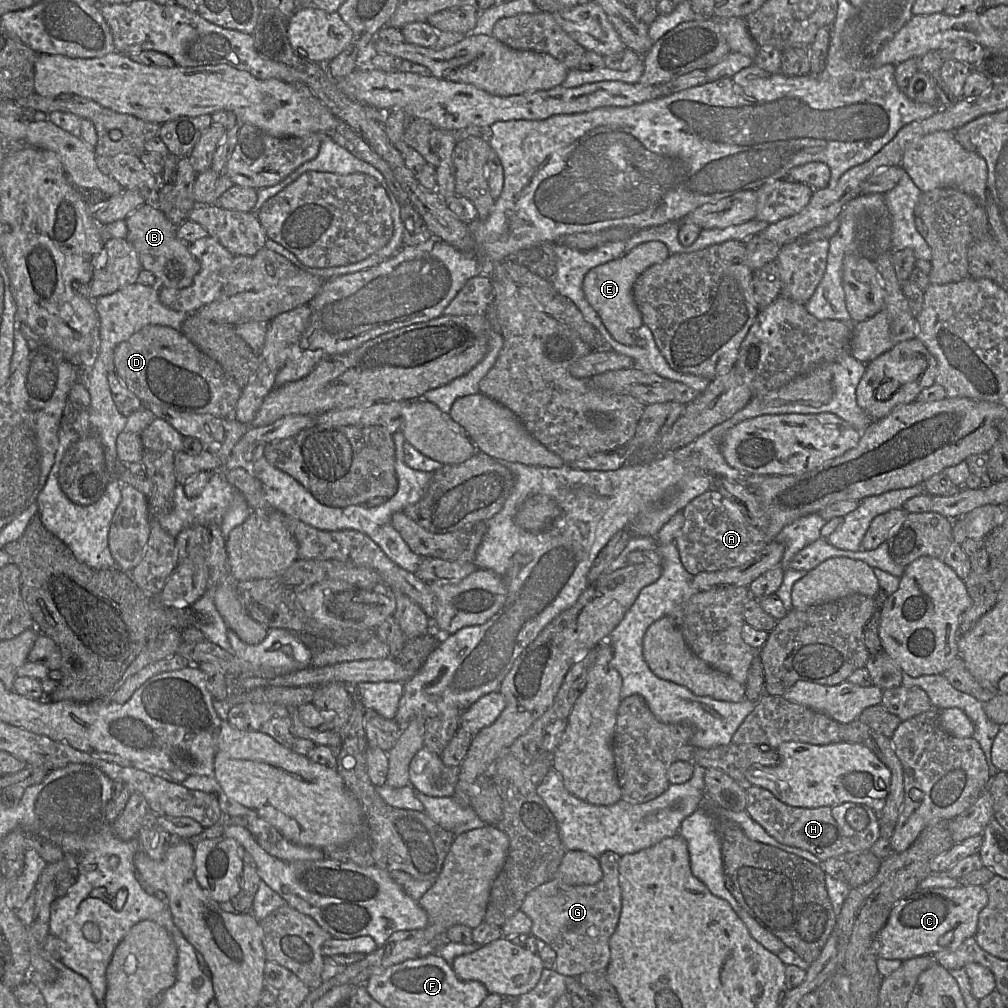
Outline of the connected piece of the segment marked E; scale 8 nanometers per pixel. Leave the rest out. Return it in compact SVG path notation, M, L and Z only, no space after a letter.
M649 241L636 246L616 260L592 268L585 275L582 285L585 297L617 342L626 346L637 344L635 334L643 325L643 318L633 297L633 285L646 269L662 263L669 255L668 248L663 242Z

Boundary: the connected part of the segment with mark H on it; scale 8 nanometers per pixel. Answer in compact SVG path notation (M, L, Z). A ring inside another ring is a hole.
M750 786L746 811L750 817L781 844L809 851L821 861L847 856L847 839L832 816L831 807L797 808L778 800L770 791Z

